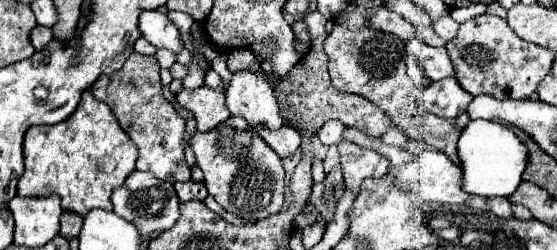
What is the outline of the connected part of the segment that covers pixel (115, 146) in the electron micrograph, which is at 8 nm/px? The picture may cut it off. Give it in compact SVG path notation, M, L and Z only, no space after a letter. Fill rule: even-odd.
M91 91L83 93L83 99L75 113L57 125L38 125L29 128L23 143L25 173L19 179L17 195L21 197L47 197L57 195L63 211L85 217L91 209L113 209L111 193L125 183L135 171L137 145L117 123L113 111L95 99Z

